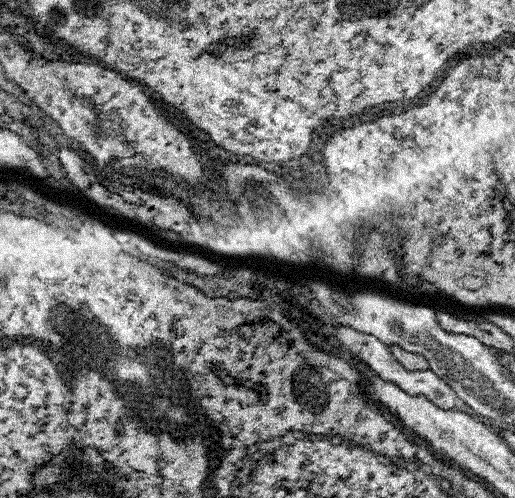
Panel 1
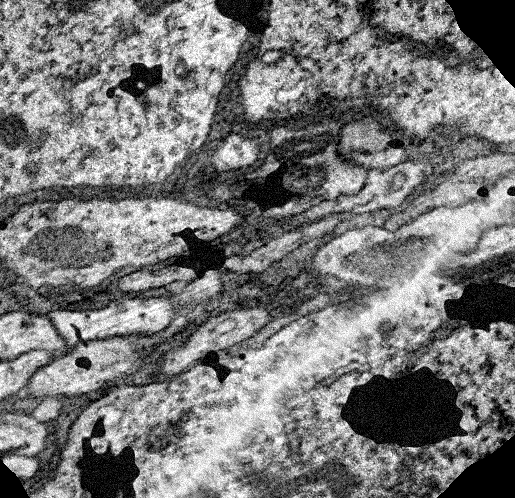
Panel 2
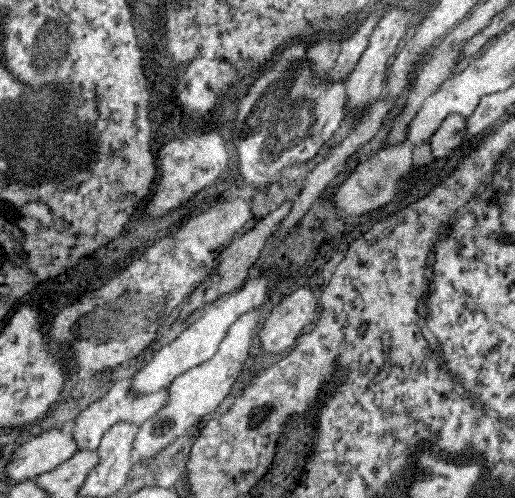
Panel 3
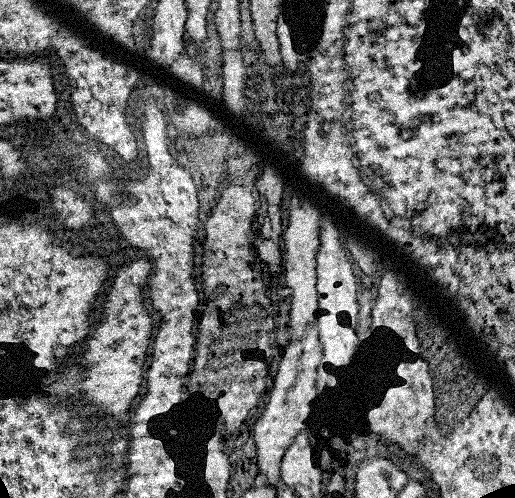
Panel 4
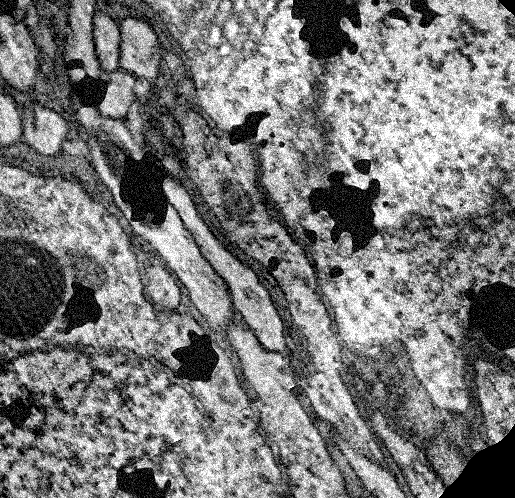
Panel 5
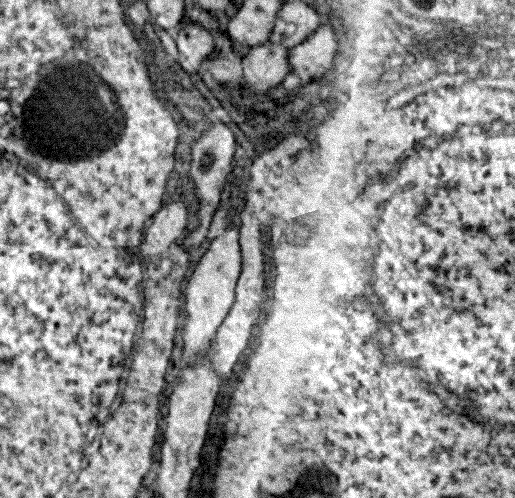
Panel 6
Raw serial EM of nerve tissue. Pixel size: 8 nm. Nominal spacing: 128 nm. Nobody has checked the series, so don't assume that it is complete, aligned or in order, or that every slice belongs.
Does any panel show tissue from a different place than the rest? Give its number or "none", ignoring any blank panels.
none

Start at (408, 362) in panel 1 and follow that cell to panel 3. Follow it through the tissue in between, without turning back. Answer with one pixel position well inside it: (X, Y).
(449, 134)

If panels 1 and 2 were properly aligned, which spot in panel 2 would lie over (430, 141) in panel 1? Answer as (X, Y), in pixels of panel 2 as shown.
(295, 39)

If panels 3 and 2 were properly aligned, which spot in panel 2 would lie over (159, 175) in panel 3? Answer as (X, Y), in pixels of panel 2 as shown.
(200, 143)

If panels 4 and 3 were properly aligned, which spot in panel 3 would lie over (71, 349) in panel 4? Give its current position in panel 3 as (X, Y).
(41, 197)

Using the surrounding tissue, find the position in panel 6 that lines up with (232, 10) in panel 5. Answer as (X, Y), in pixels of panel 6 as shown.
(421, 69)

